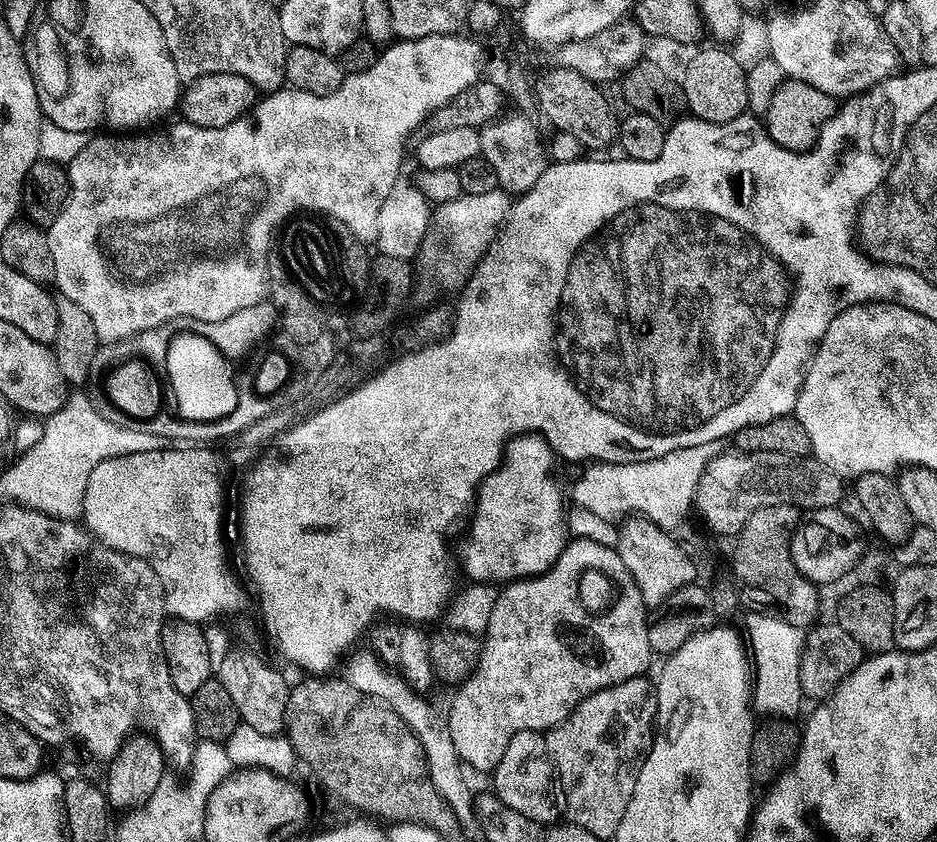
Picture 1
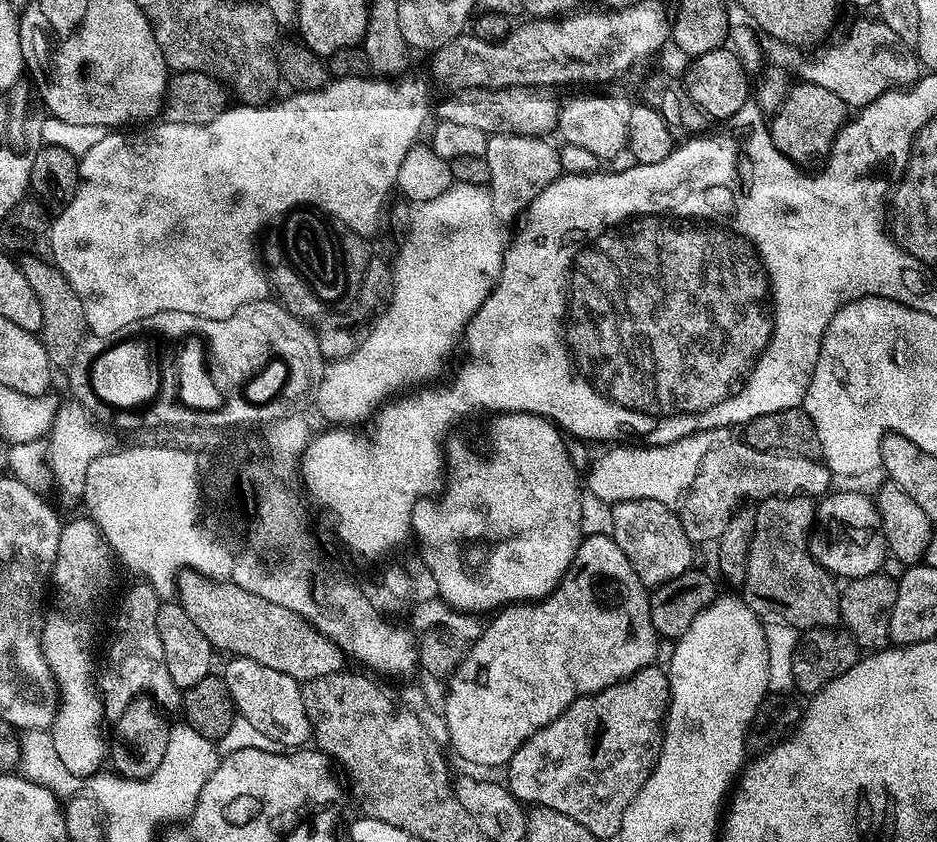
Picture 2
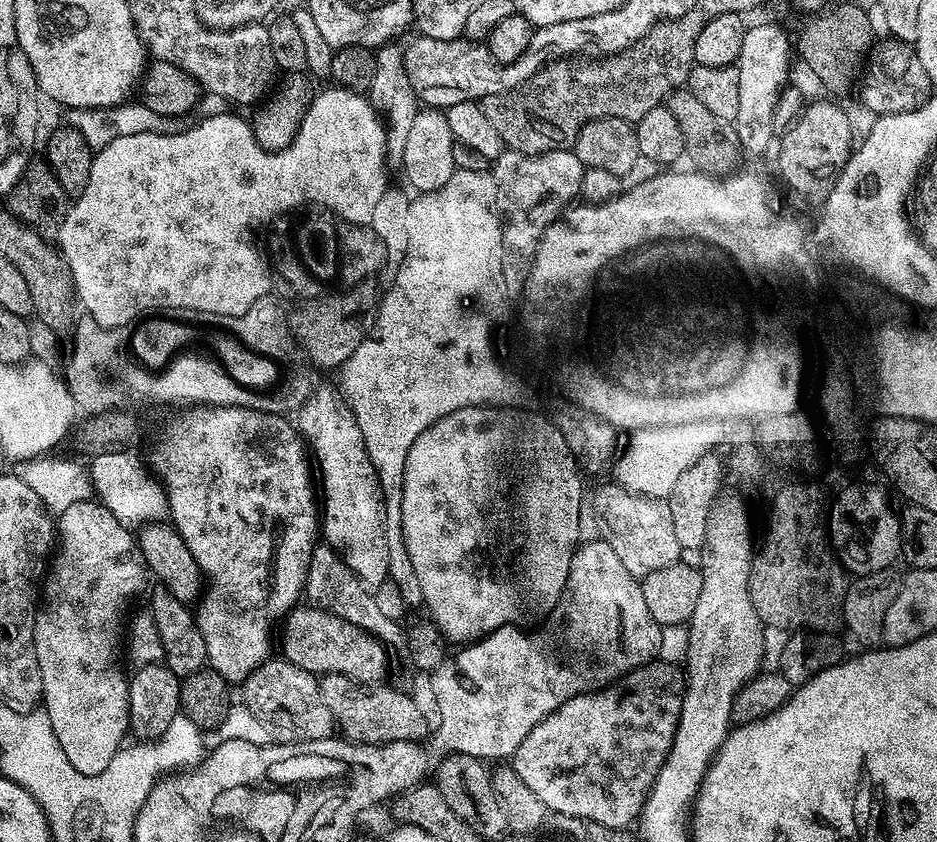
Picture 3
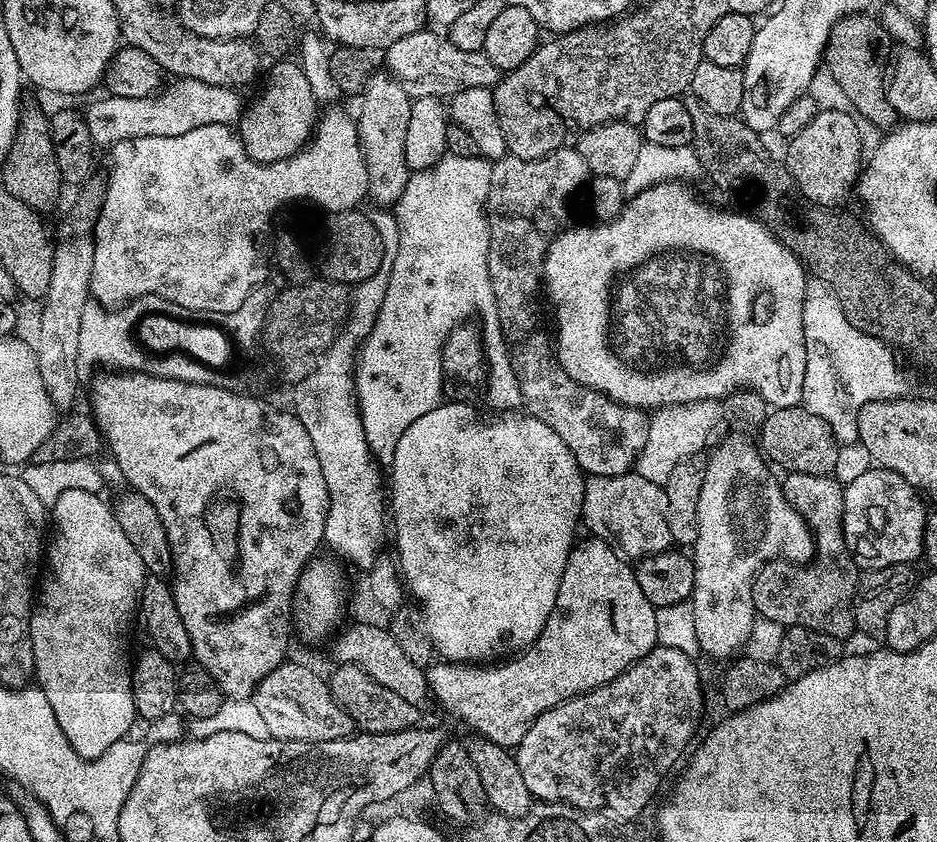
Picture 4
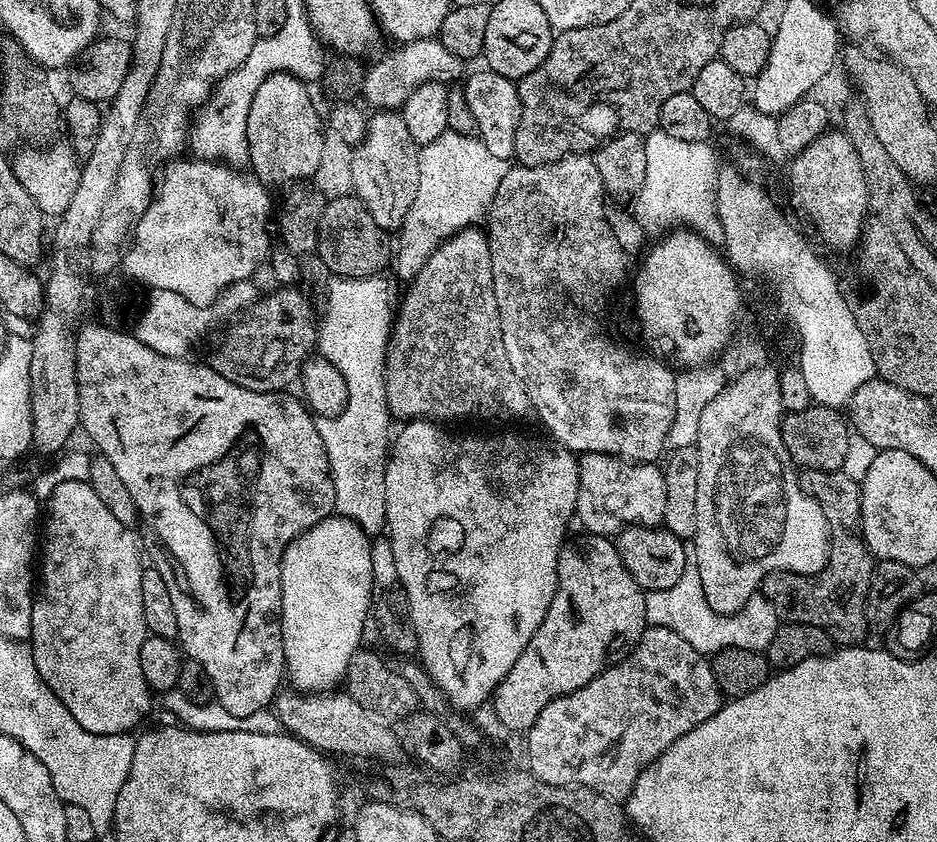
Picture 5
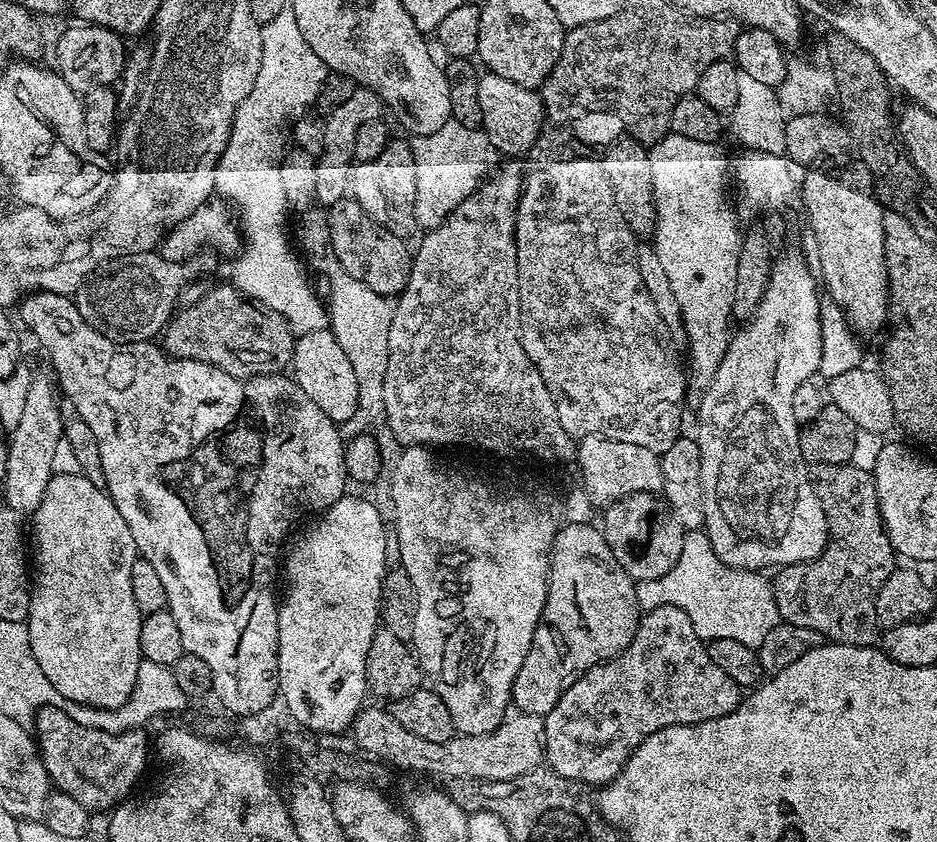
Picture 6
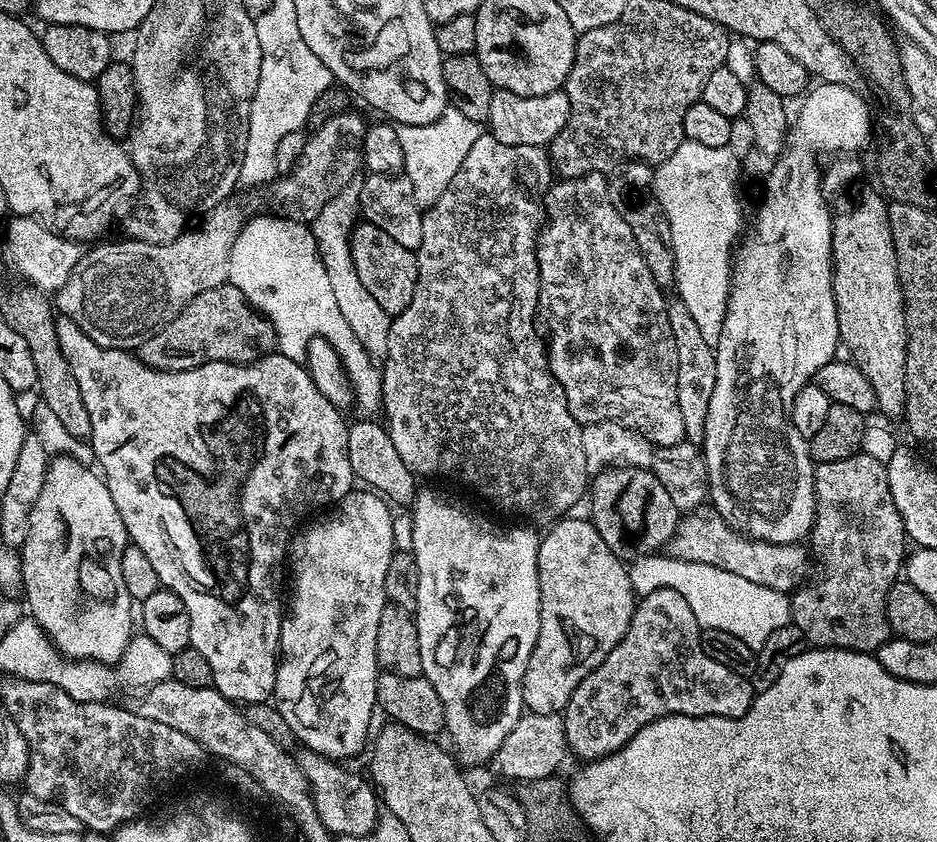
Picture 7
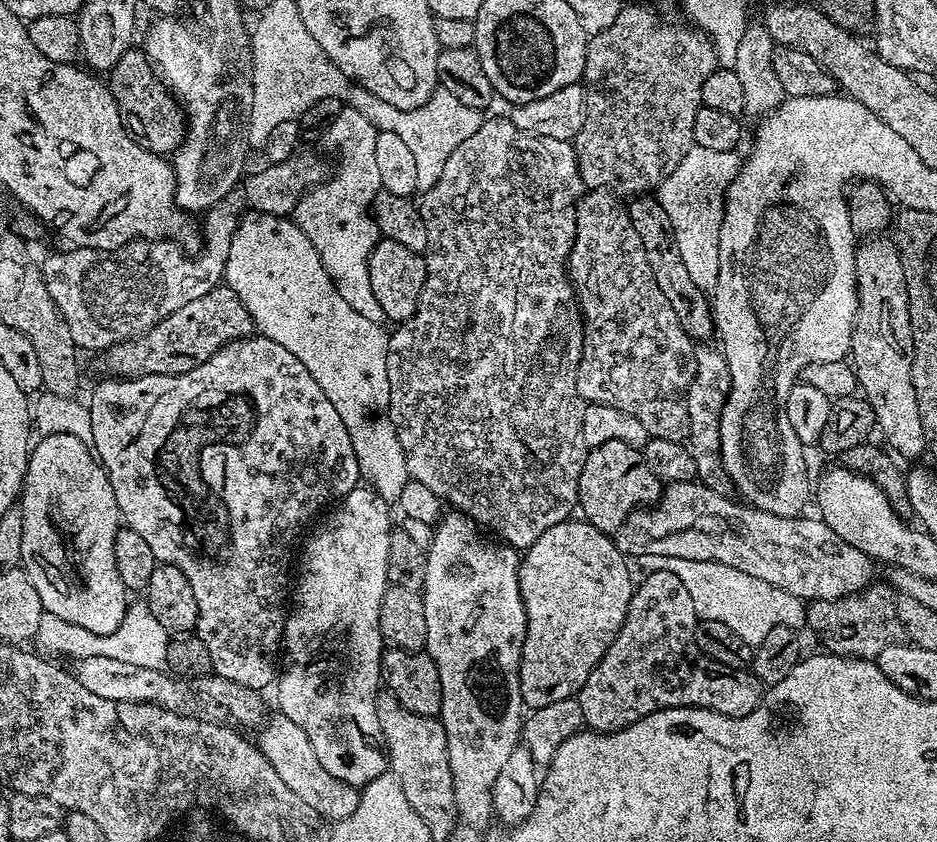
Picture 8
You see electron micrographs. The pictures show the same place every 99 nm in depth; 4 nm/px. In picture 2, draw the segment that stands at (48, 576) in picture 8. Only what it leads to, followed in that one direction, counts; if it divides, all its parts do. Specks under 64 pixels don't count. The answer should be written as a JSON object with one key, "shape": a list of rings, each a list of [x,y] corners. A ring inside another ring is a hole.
{"shape":[[[91,518],[83,519],[72,520],[69,524],[67,521],[62,528],[50,580],[51,587],[56,587],[56,609],[48,617],[43,617],[40,651],[56,680],[58,703],[50,733],[58,755],[75,777],[91,778],[106,764],[104,702],[94,668],[92,672],[92,639],[96,636],[92,623],[96,620],[96,607],[100,599],[107,594],[112,584],[117,561],[113,549],[100,533],[100,527]]]}

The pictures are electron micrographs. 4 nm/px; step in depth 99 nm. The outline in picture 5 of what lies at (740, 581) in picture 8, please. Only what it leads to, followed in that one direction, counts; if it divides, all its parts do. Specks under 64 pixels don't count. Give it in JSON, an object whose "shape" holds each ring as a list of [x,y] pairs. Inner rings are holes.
{"shape":[[[689,566],[670,586],[670,590],[654,590],[644,597],[646,602],[646,625],[654,628],[675,630],[681,638],[686,638],[694,650],[705,654],[715,654],[724,648],[741,648],[764,652],[770,646],[778,627],[776,611],[763,594],[749,598],[732,616],[720,616],[713,612],[702,594],[702,582],[695,566]]]}

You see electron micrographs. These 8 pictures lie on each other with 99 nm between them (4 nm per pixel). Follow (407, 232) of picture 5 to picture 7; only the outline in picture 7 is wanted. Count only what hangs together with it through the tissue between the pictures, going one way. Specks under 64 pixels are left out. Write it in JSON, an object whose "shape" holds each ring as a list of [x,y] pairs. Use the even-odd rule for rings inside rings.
{"shape":[[[447,107],[444,113],[434,122],[422,126],[397,124],[398,142],[402,142],[404,155],[403,175],[410,178],[410,186],[414,194],[414,202],[421,210],[426,210],[438,202],[442,190],[450,186],[450,178],[458,174],[458,166],[462,166],[462,158],[470,154],[470,146],[478,142],[482,134],[482,125],[466,118],[454,107]]]}

